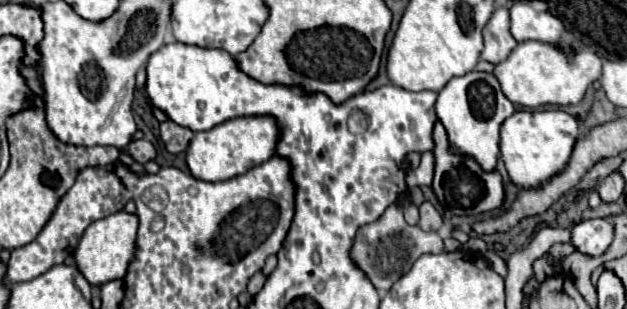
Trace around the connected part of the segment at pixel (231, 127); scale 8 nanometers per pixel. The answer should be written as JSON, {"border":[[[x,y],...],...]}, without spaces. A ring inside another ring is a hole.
{"border":[[[272,115],[236,117],[224,121],[222,125],[216,125],[210,131],[196,133],[194,141],[190,143],[186,161],[194,177],[202,181],[226,181],[274,157],[278,139],[280,139],[280,129]]]}

